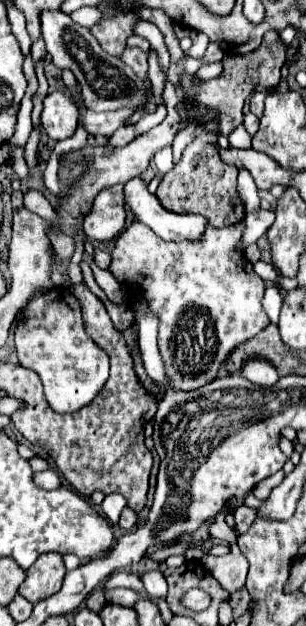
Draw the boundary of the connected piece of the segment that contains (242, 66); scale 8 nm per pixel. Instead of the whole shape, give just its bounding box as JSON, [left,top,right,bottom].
[182,31,288,135]

